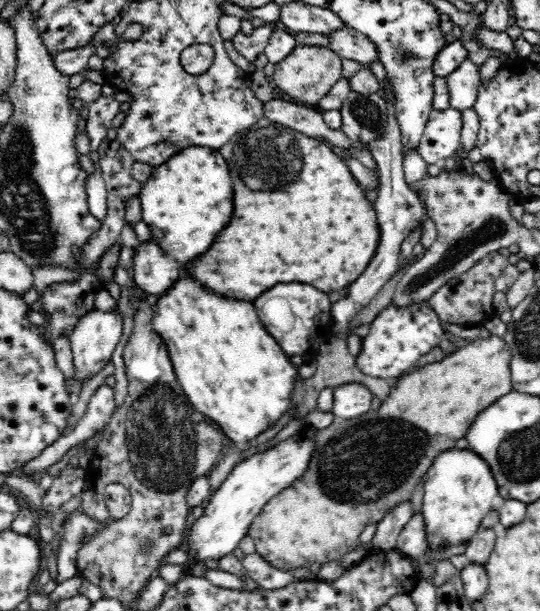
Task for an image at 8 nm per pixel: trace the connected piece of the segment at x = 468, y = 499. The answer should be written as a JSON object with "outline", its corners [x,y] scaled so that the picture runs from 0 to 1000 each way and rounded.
{"outline":[[[837,733],[817,738],[793,764],[783,784],[780,831],[793,882],[793,899],[822,899],[833,892],[867,889],[889,869],[898,843],[919,831],[924,799],[904,756],[874,736]]]}

